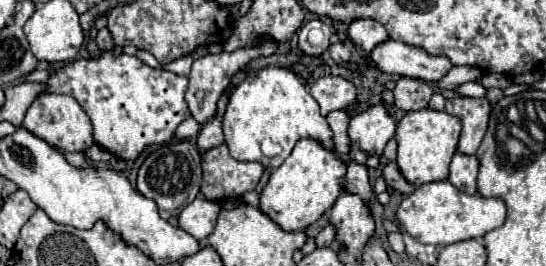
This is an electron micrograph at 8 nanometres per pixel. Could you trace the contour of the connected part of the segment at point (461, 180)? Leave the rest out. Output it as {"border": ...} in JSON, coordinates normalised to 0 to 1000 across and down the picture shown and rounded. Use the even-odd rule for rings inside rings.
{"border":[[[835,568],[835,583],[828,590],[828,650],[824,650],[821,680],[832,703],[868,733],[872,726],[872,665],[875,665],[875,590]]]}

